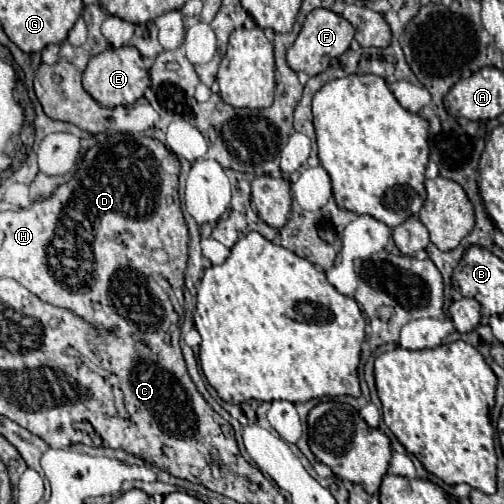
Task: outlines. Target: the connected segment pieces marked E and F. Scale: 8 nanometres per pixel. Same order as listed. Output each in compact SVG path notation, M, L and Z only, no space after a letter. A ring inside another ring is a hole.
M133 46L123 48L107 48L105 52L93 56L87 64L87 70L83 74L83 88L101 104L103 108L115 108L115 106L129 106L135 100L139 100L149 86L149 74L141 66L141 54Z
M317 8L307 14L295 44L287 50L287 64L295 72L305 72L307 76L317 76L329 68L333 58L339 58L343 52L347 52L347 48L353 40L353 34L355 34L353 26L343 16L339 16L331 10L325 10L325 8Z

